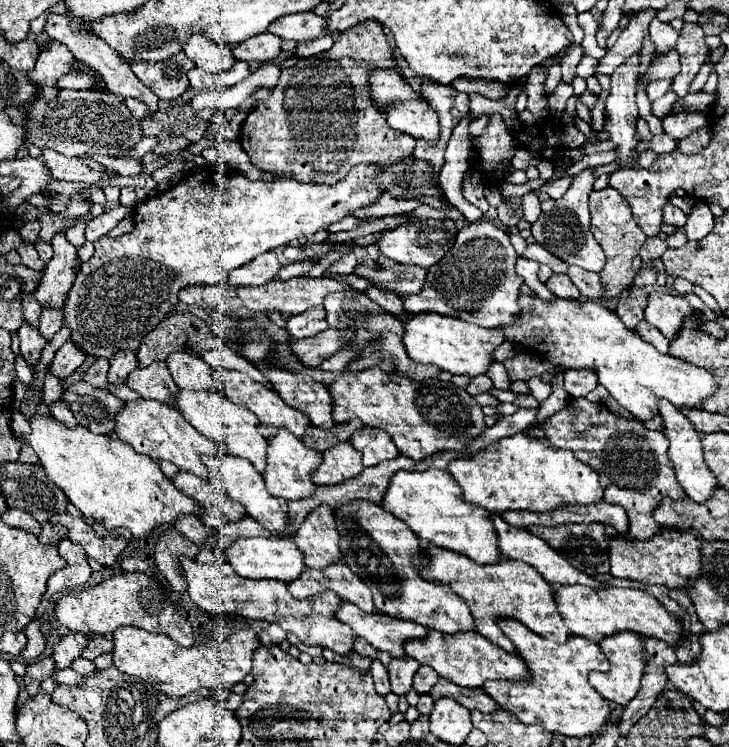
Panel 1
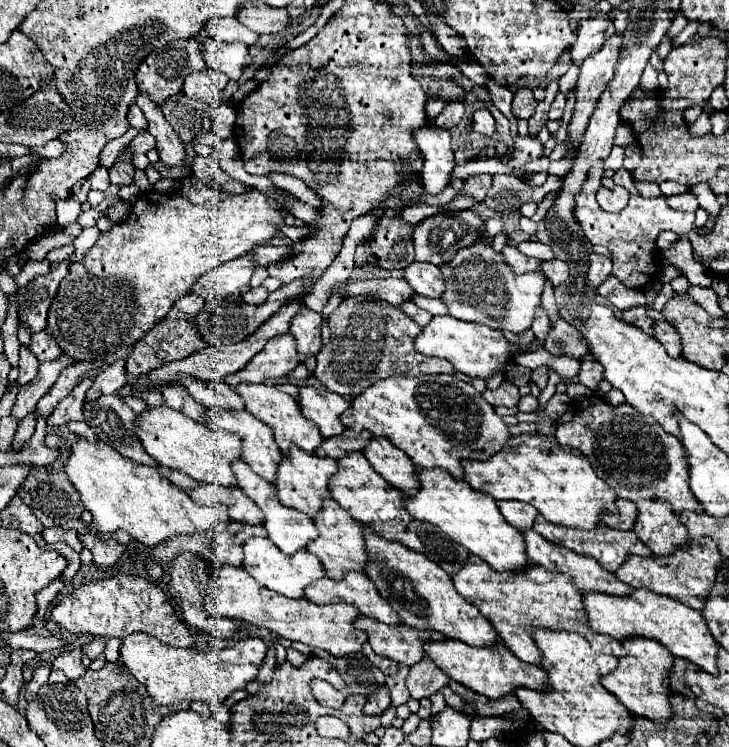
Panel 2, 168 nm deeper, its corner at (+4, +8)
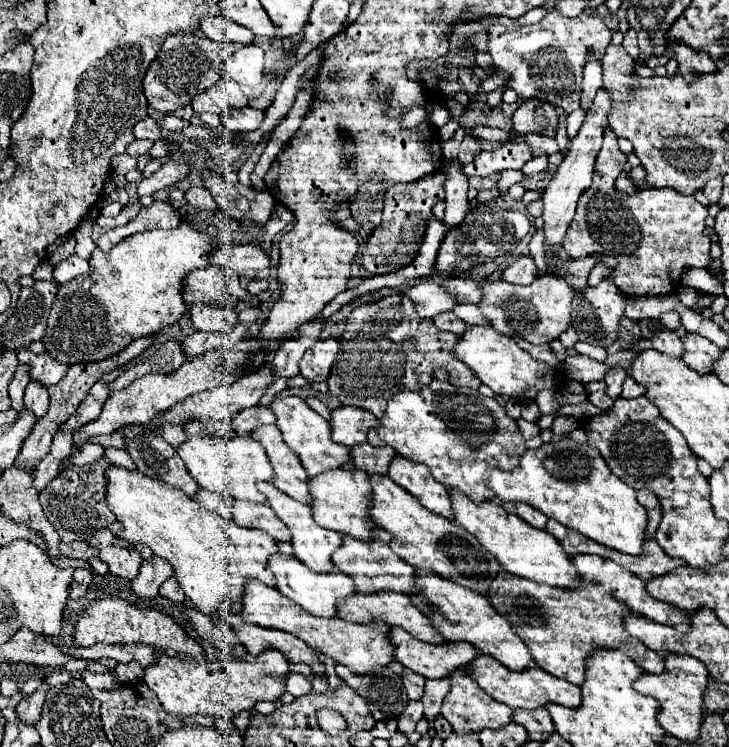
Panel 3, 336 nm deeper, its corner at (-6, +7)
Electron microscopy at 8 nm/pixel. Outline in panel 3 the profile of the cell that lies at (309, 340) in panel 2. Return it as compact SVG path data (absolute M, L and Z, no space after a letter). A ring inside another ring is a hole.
M320 340L310 350L306 350L304 358L300 360L300 374L308 382L326 382L330 376L330 368L338 354L338 340Z

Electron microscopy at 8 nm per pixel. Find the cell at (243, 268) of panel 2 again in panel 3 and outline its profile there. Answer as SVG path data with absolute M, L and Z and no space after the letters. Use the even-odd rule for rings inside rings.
M218 266L198 268L186 274L182 282L182 298L186 304L206 304L226 292L226 276Z

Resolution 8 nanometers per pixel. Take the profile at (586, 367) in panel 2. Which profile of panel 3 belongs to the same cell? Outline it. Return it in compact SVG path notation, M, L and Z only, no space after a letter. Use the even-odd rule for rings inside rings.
M620 366L612 368L612 370L606 374L606 378L604 378L604 382L608 384L606 394L608 394L610 398L614 398L614 400L616 400L616 398L620 396L620 392L622 392L622 384L624 384L626 376L628 376L628 372L626 372L624 368L620 368Z

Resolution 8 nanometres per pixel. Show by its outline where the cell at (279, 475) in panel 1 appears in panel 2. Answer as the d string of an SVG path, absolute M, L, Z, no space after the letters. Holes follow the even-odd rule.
M290 445L288 455L284 455L280 465L278 465L278 473L276 473L276 481L274 481L280 503L290 505L294 509L300 509L308 517L314 517L316 511L320 509L322 501L326 497L330 497L328 479L330 479L332 473L336 473L336 459L332 459L332 457L314 457L306 451L302 451L300 447Z

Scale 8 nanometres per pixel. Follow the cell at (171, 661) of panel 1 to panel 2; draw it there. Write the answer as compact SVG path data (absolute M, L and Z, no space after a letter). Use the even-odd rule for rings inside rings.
M132 633L122 639L120 647L122 663L142 685L146 685L148 693L158 705L174 705L184 699L200 699L208 705L218 705L226 701L232 691L242 689L250 679L258 675L264 657L266 643L260 637L240 639L230 649L204 653L196 649L174 649L152 635Z

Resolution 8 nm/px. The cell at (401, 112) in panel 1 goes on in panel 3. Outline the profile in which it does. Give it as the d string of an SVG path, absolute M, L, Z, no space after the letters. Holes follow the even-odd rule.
M450 162L446 168L446 216L444 224L448 228L456 228L462 224L464 216L470 210L468 204L468 178L462 174L462 164L460 162Z

